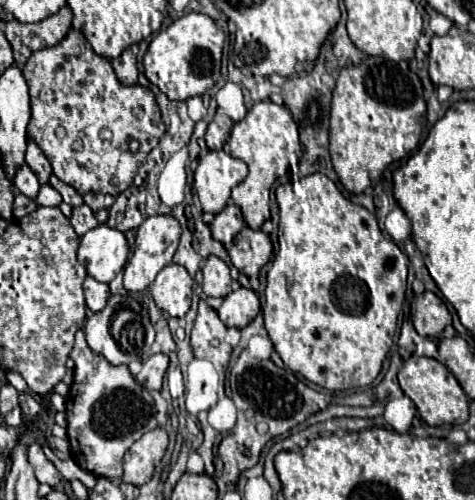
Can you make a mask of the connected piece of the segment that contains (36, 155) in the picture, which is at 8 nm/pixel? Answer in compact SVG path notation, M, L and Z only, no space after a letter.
M27 138L27 152L25 152L25 162L31 166L31 170L35 172L35 176L39 178L39 184L47 184L49 176L51 176L51 164L45 158L45 154L41 152L41 148L37 148L37 144Z

